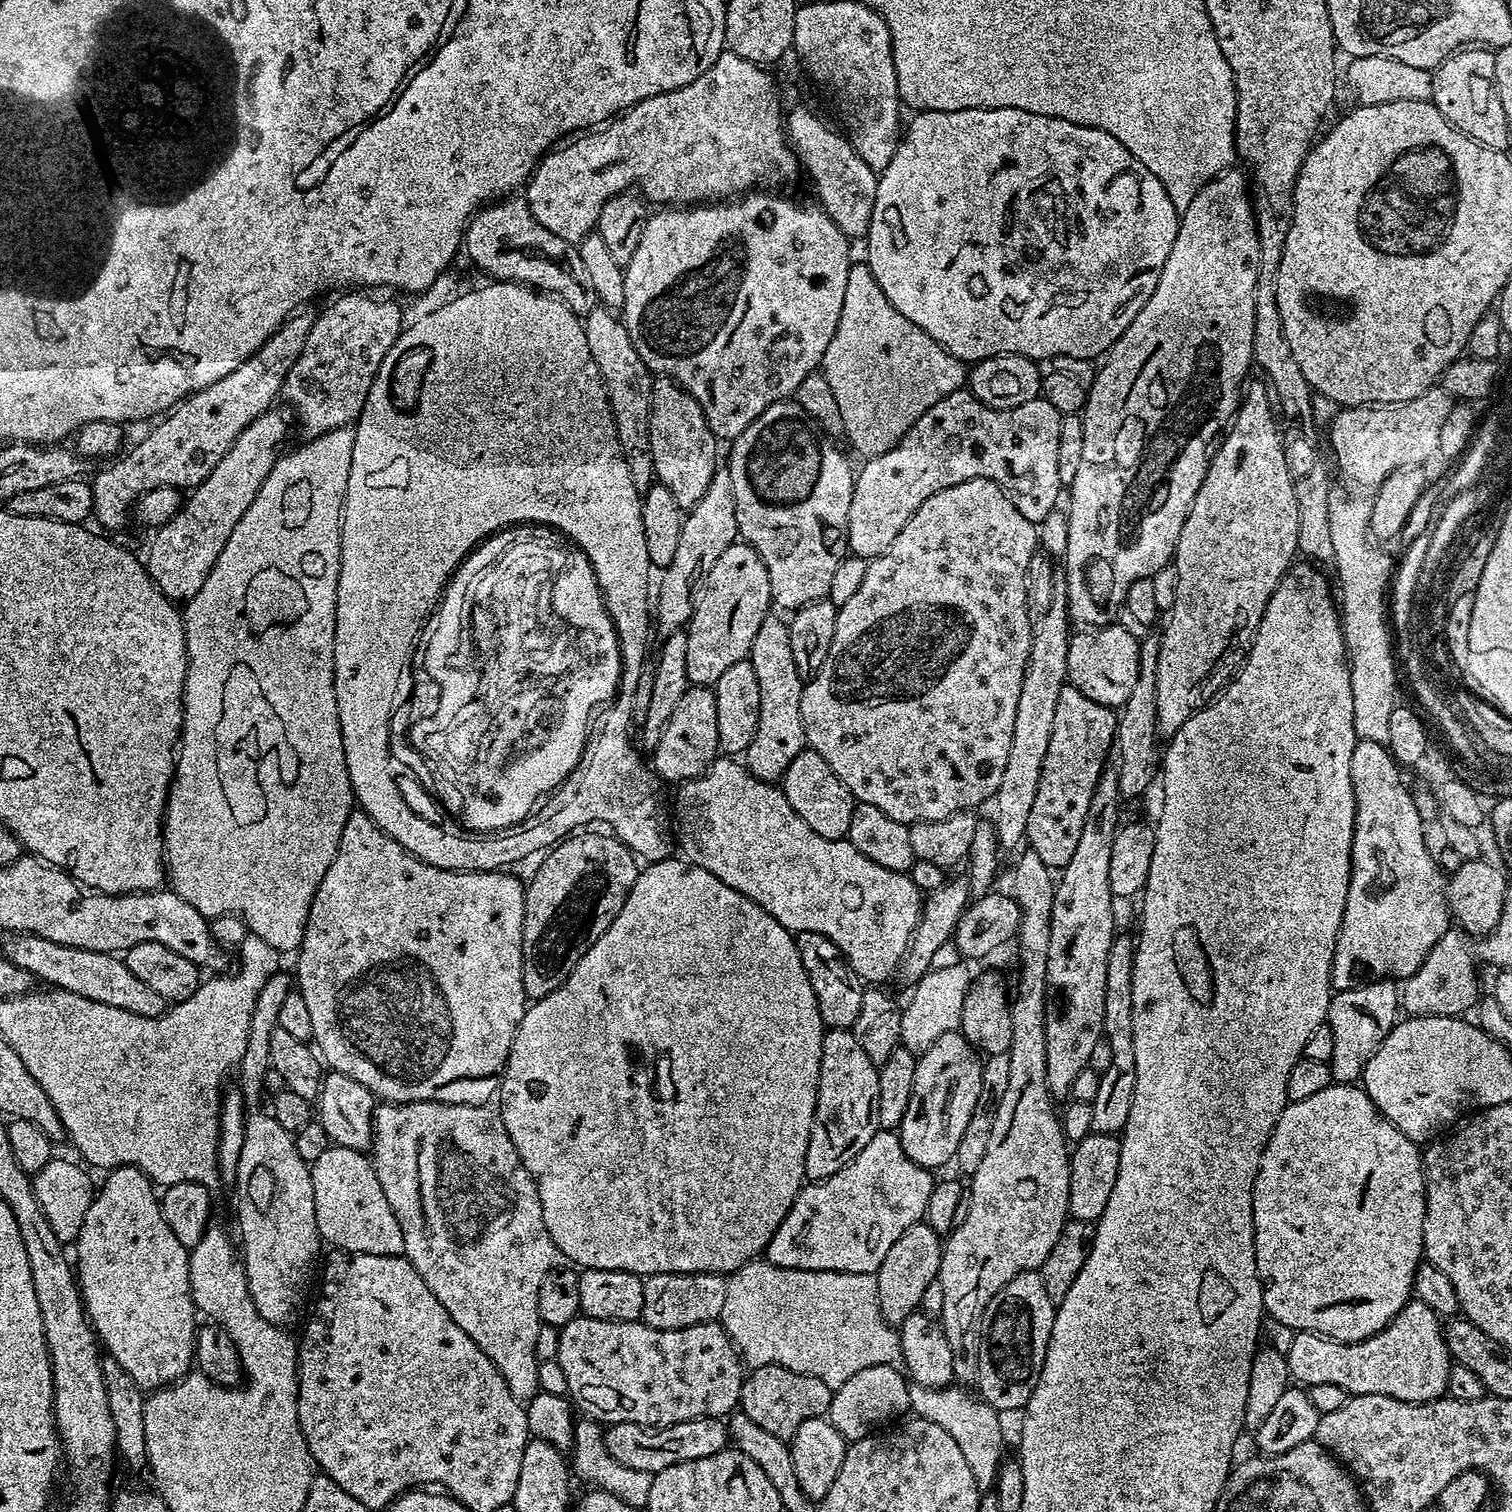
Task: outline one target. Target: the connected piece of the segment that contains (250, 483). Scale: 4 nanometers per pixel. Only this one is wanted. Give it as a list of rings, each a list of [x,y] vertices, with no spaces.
[[[273,406],[254,418],[254,422],[238,434],[234,446],[222,454],[222,462],[206,474],[197,488],[187,493],[178,514],[155,529],[153,536],[156,537],[148,548],[146,567],[166,599],[186,602],[202,590],[202,582],[206,582],[206,574],[210,574],[214,562],[218,562],[222,546],[226,546],[230,534],[234,534],[234,526],[238,526],[242,514],[250,510],[250,502],[254,502],[258,490],[262,490],[262,482],[266,482],[281,455],[280,447],[288,436],[288,420],[290,424],[289,413],[280,406]]]

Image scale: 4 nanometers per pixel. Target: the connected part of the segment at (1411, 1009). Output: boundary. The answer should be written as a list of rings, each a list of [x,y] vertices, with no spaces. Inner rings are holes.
[[[1456,926],[1449,928],[1446,934],[1442,934],[1442,938],[1438,938],[1438,942],[1434,942],[1434,950],[1426,954],[1426,962],[1422,962],[1414,975],[1403,981],[1402,1008],[1409,1017],[1463,1017],[1464,1011],[1472,1003],[1472,1007],[1477,1003],[1476,956],[1472,953],[1471,943],[1473,944],[1473,941],[1468,933]]]

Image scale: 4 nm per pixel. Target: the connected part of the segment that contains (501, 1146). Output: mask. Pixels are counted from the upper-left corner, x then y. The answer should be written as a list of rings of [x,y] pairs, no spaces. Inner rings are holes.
[[[419,1100],[409,1104],[393,1104],[384,1102],[376,1109],[374,1125],[374,1163],[378,1182],[382,1182],[382,1194],[386,1194],[386,1202],[390,1202],[390,1210],[394,1210],[394,1218],[398,1218],[398,1226],[402,1226],[404,1239],[404,1256],[418,1270],[422,1282],[430,1286],[434,1298],[446,1306],[446,1314],[466,1330],[466,1334],[490,1358],[490,1362],[502,1374],[506,1386],[510,1386],[510,1394],[521,1402],[533,1400],[540,1393],[538,1386],[538,1366],[540,1361],[534,1354],[534,1345],[538,1342],[538,1330],[542,1327],[538,1314],[538,1289],[542,1287],[542,1278],[557,1267],[558,1253],[554,1246],[554,1238],[550,1238],[550,1230],[546,1230],[546,1218],[542,1218],[542,1202],[538,1198],[538,1190],[534,1178],[526,1170],[514,1142],[510,1142],[510,1134],[502,1122],[499,1111],[495,1107],[483,1104],[439,1104],[433,1100]]]

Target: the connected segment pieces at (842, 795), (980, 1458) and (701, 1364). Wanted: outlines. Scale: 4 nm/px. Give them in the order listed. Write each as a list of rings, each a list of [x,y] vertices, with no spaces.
[[[811,750],[800,752],[798,758],[790,762],[782,787],[790,806],[794,806],[802,822],[806,822],[806,826],[810,826],[814,834],[822,834],[822,838],[831,840],[843,840],[847,837],[850,830],[850,818],[854,818],[858,801],[850,794],[850,790],[846,790],[838,774],[834,774],[834,770],[826,766],[826,758],[822,758],[822,754]]]
[[[919,1386],[909,1387],[908,1403],[911,1411],[917,1417],[926,1422],[934,1422],[934,1426],[942,1426],[958,1447],[962,1449],[966,1463],[970,1471],[974,1473],[974,1482],[978,1482],[978,1490],[981,1494],[988,1494],[995,1489],[996,1471],[1000,1469],[1005,1459],[1004,1453],[1004,1428],[1000,1425],[1001,1413],[981,1402],[971,1391],[960,1386],[949,1386],[947,1388],[921,1388]]]
[[[581,1314],[560,1329],[555,1360],[566,1374],[573,1405],[601,1426],[642,1424],[665,1428],[699,1416],[727,1417],[737,1411],[746,1375],[740,1353],[719,1322],[686,1326],[682,1330],[658,1330],[640,1320],[610,1322]]]

